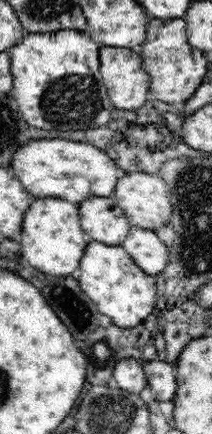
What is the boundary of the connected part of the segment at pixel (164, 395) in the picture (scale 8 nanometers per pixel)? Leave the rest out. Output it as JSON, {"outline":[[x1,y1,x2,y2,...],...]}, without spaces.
{"outline":[[150,359,142,365,146,383,157,401,169,401,176,392,175,365,159,359]]}

